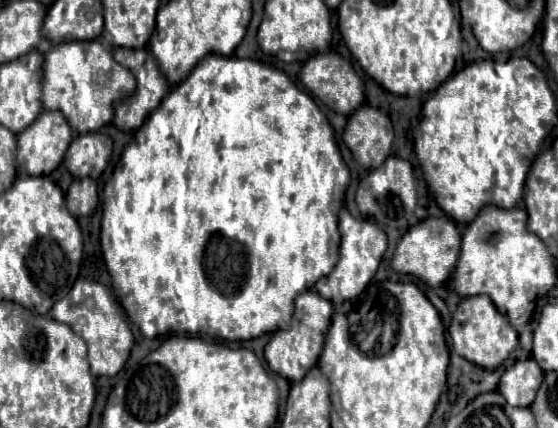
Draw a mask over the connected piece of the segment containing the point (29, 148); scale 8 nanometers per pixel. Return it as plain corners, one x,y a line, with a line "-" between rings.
43,111
33,125
29,125
25,131
17,135
17,170
24,171
30,176
49,175
59,167
59,163
65,157
65,151
73,139
73,131
69,129
69,123
61,113
57,111

